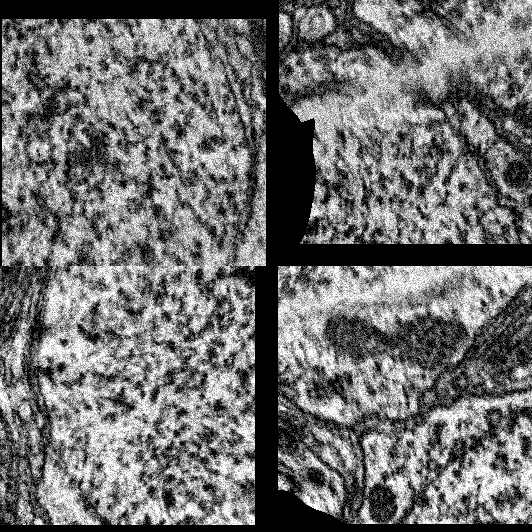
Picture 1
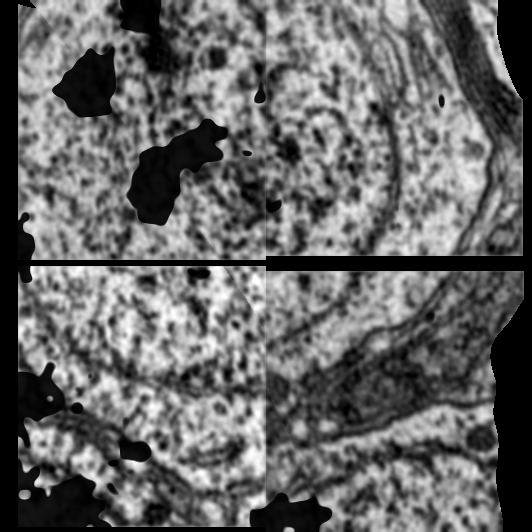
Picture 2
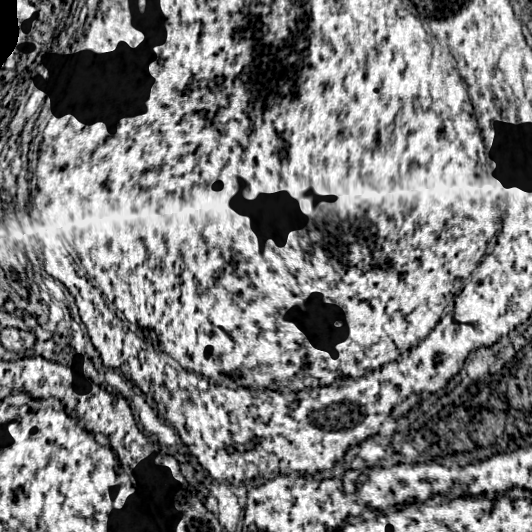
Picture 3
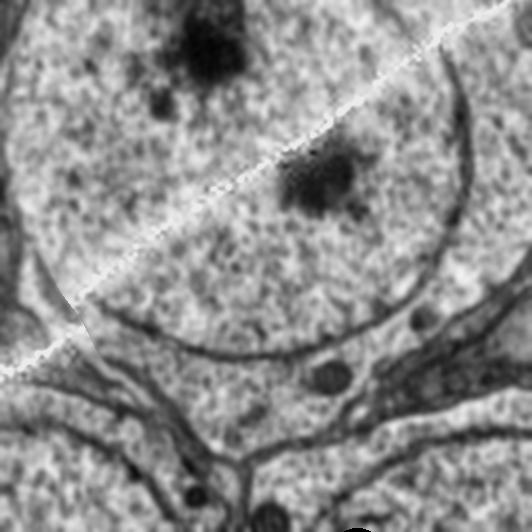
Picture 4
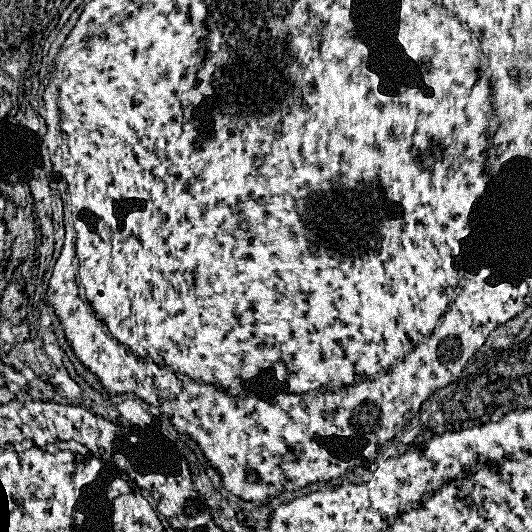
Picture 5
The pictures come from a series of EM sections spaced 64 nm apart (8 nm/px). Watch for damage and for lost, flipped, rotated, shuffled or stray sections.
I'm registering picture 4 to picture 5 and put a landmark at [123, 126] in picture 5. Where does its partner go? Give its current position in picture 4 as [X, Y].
[78, 93]

